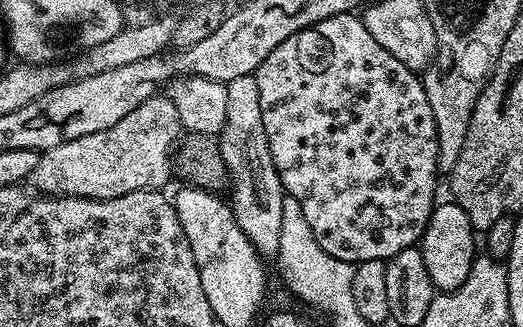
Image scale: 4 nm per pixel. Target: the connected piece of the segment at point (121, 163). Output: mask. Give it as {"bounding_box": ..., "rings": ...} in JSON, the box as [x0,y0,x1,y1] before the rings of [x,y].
{"bounding_box":[28,94,183,199],"rings":[[[168,94],[152,95],[143,105],[131,109],[123,121],[111,125],[111,129],[99,129],[99,133],[87,133],[87,137],[75,137],[75,141],[63,141],[51,149],[40,152],[41,160],[35,165],[28,182],[34,192],[46,197],[73,195],[76,199],[114,199],[136,191],[156,191],[164,188],[175,167],[175,152],[182,138],[183,128],[177,106]]]}

